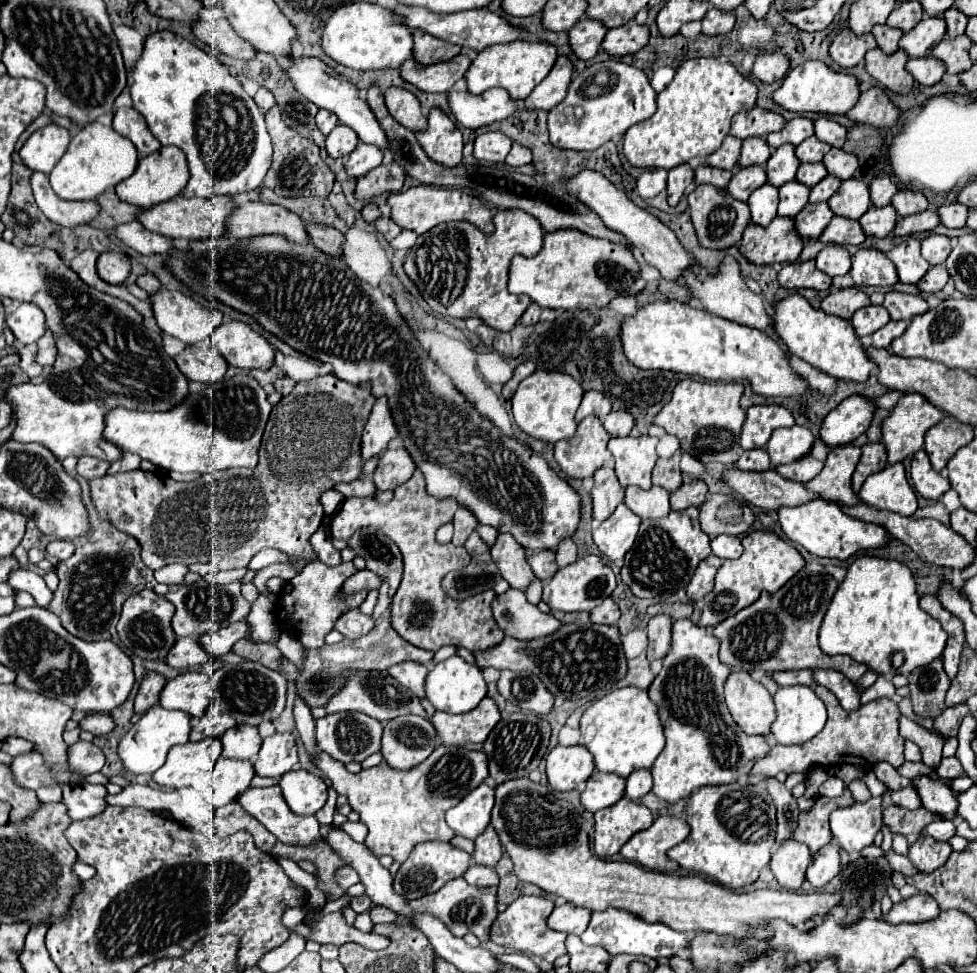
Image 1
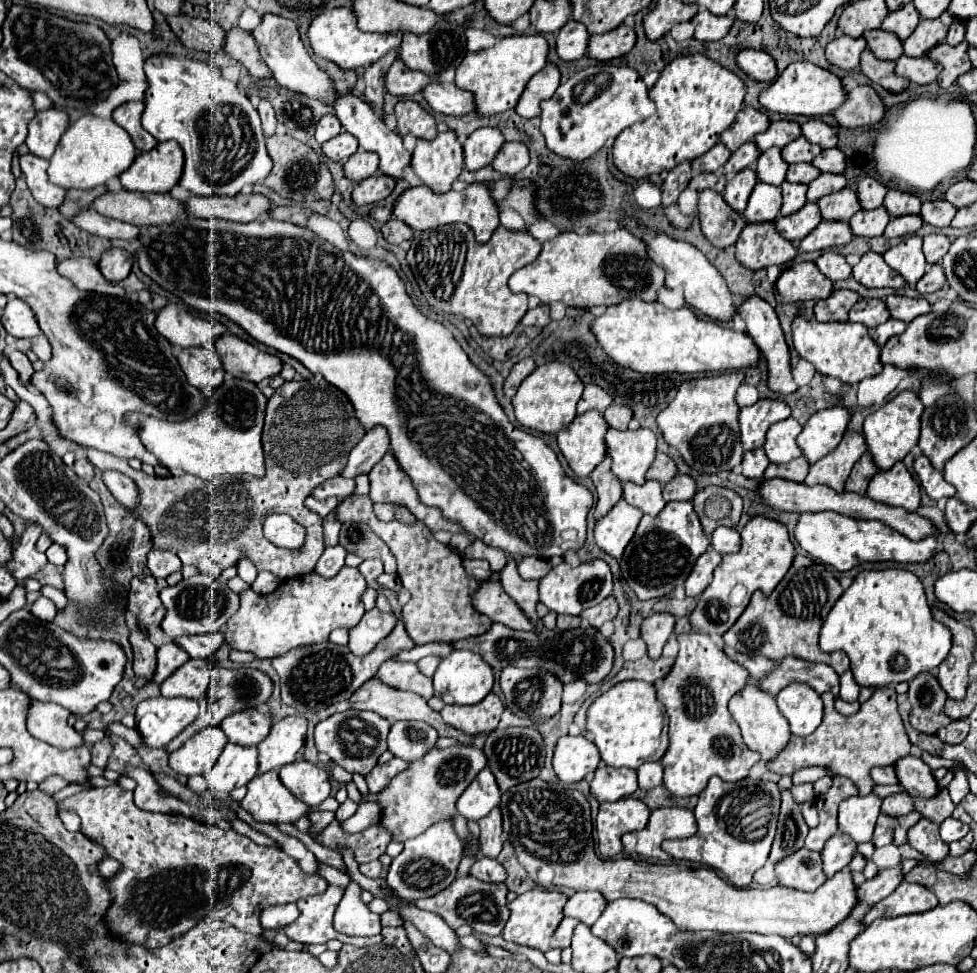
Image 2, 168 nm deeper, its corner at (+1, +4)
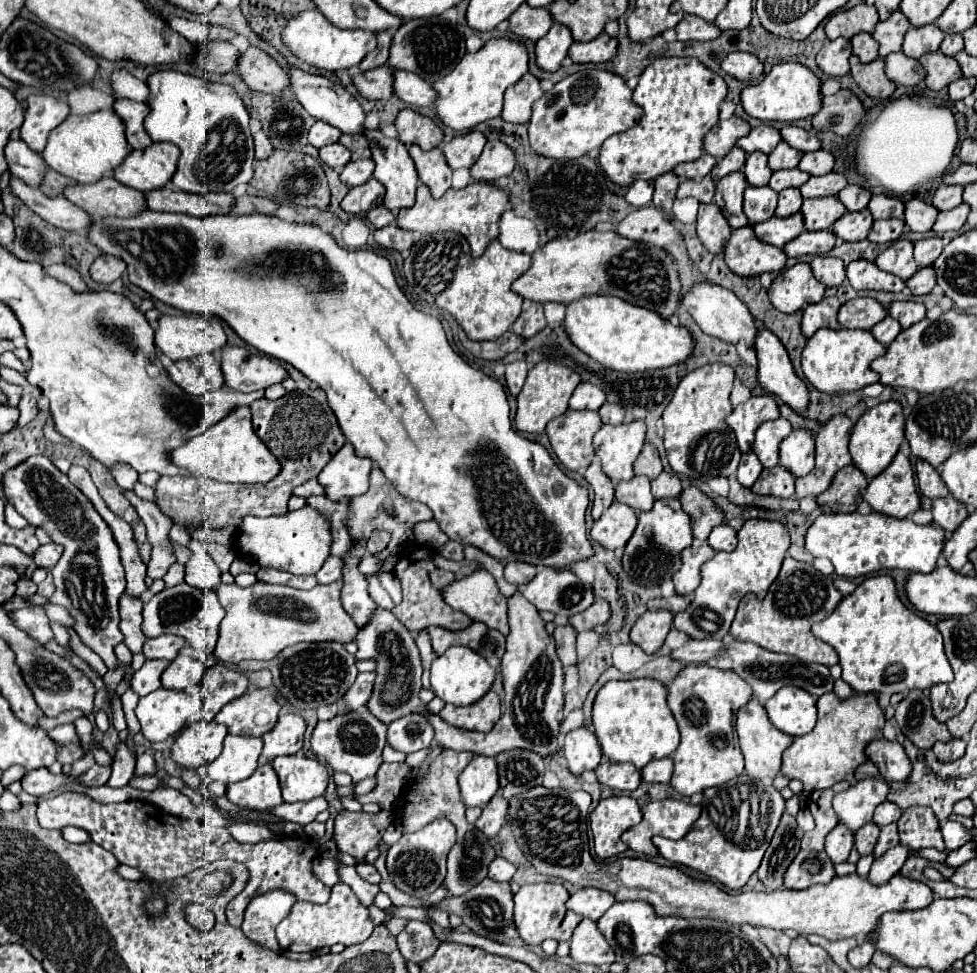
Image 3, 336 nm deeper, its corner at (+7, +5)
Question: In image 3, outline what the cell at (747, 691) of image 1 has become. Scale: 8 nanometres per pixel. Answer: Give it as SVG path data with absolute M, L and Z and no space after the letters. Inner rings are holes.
M749 699L751 703L743 705L735 715L735 729L739 735L739 745L745 757L745 771L751 779L773 779L781 767L781 753L791 745L791 735L783 735L767 717L765 707L757 699Z

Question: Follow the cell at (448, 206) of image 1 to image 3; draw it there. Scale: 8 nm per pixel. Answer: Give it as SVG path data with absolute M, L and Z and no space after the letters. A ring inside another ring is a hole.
M421 183L417 187L417 197L413 207L405 207L397 213L397 225L407 231L419 231L419 233L435 233L435 231L455 231L459 235L465 235L465 239L471 245L473 255L481 255L491 239L499 235L497 221L501 213L507 209L509 199L503 189L495 189L487 183L471 183L465 189L449 189L441 199L433 199L427 187Z

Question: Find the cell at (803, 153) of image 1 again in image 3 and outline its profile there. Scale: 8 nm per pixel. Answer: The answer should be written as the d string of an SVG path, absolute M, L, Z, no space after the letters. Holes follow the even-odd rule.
M781 141L781 143L773 149L773 153L769 155L769 167L771 167L773 171L777 171L777 169L793 169L793 167L799 165L801 157L803 157L801 151L793 149L793 147L789 147L785 141Z

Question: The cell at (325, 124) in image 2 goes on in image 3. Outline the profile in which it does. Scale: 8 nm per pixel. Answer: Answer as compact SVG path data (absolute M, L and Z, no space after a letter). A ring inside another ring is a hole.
M317 121L311 129L309 129L309 143L317 149L325 147L325 145L331 145L339 139L341 131L329 123L323 123L323 121Z

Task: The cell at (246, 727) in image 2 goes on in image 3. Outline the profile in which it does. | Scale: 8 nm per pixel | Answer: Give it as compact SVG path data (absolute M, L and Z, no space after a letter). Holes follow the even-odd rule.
M255 689L227 703L215 715L215 721L223 723L231 735L261 737L263 733L275 727L277 713L279 713L279 703L273 691Z

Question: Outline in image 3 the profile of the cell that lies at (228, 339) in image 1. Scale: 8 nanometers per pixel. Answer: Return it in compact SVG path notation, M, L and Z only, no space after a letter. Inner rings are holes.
M225 345L221 349L221 369L225 383L243 393L267 389L287 377L283 365L267 355L253 355L245 347Z

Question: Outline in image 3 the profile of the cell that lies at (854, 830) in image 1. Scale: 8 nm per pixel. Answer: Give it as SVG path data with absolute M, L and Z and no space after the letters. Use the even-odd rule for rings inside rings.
M883 779L859 781L847 791L835 795L833 809L847 829L857 831L871 821L875 807L887 799L887 793L889 787Z

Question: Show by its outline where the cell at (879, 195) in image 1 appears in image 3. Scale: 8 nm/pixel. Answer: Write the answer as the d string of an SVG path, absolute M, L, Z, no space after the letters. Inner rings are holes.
M847 185L837 197L847 211L863 211L871 199L871 193L861 185Z

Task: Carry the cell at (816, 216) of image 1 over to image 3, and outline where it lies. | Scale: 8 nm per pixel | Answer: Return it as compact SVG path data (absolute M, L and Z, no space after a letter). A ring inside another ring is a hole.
M795 213L789 217L771 217L763 223L757 223L753 229L757 239L769 245L783 247L785 243L789 243L791 239L795 239L799 233L805 231L805 223L803 223L803 215Z

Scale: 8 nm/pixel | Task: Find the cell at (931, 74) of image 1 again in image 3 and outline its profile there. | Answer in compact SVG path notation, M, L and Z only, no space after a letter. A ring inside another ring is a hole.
M891 53L885 57L885 75L897 85L917 85L925 79L927 71L919 61L903 53Z

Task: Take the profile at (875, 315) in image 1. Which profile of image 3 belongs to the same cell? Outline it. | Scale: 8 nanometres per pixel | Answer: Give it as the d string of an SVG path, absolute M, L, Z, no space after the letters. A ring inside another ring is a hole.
M855 297L839 309L839 323L845 329L871 329L885 317L885 307L871 297Z

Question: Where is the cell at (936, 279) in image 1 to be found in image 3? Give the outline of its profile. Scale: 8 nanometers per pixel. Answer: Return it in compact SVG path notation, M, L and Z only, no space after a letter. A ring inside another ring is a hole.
M923 267L919 269L909 281L907 281L907 287L911 289L913 295L927 295L933 291L935 287L935 271L933 267Z

